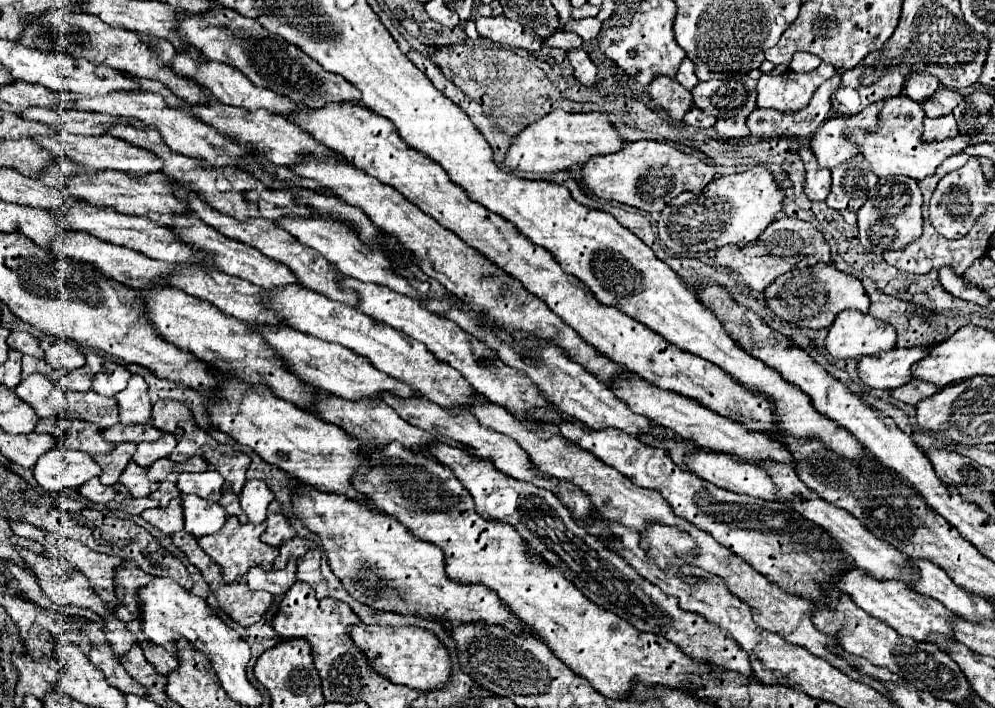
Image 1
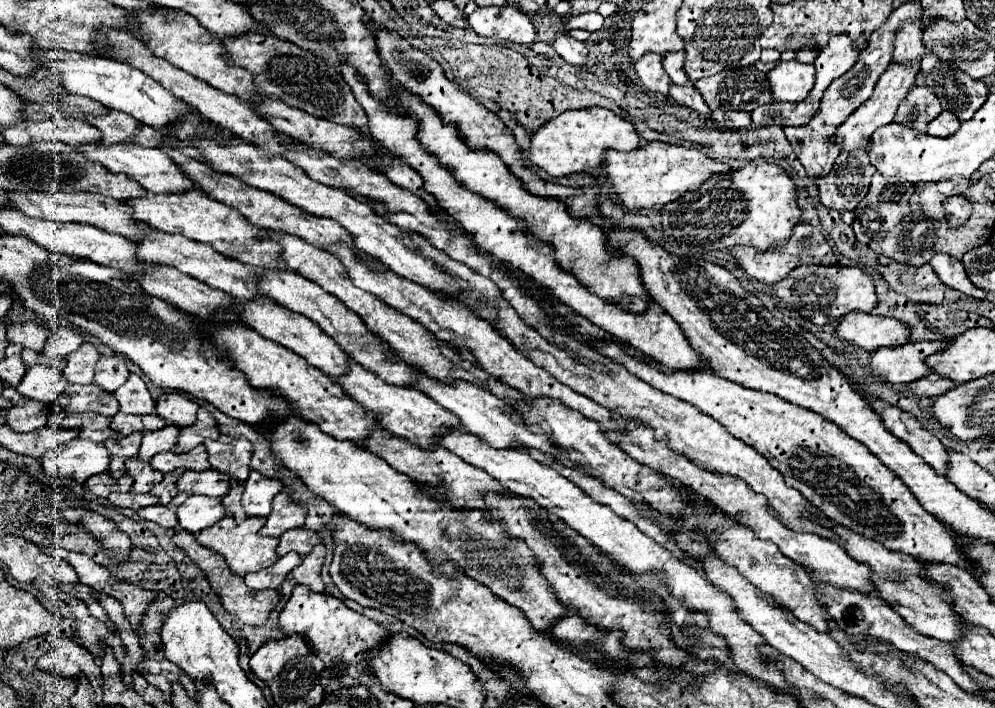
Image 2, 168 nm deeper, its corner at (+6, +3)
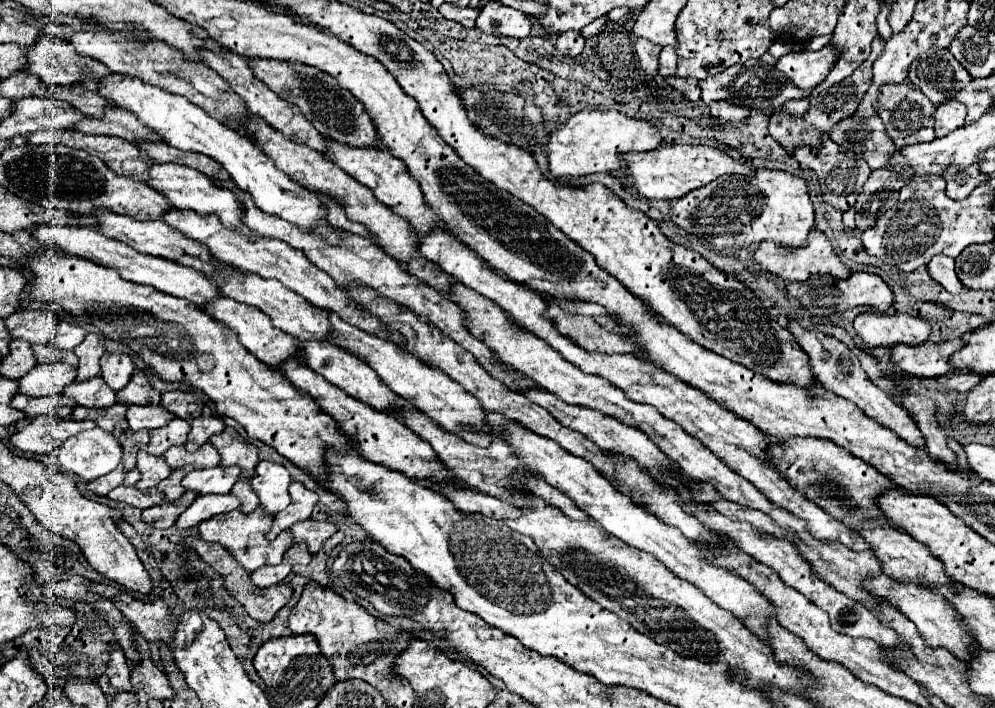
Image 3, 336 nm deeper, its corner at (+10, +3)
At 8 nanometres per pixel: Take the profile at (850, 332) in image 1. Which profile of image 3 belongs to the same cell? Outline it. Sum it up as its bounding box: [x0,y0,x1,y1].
[854,313,932,347]

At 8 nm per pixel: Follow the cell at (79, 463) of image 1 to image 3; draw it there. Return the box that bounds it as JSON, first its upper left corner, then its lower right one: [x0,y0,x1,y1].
[58,427,122,481]

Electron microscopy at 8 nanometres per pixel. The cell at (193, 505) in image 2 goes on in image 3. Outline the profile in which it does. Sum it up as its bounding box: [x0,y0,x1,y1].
[176,493,240,529]

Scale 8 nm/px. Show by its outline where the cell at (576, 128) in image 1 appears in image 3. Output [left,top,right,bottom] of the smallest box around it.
[548,109,662,177]

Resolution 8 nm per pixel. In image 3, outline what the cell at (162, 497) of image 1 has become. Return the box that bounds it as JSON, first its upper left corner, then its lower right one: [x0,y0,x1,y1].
[160,467,188,501]

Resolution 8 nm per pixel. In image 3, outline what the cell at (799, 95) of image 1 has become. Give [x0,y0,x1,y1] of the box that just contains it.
[776,45,838,89]

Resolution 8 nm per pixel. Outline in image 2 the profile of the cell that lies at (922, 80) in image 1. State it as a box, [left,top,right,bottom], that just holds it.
[894,25,926,65]

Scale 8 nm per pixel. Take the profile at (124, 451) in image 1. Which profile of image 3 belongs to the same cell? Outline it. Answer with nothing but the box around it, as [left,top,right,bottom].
[118,431,148,471]

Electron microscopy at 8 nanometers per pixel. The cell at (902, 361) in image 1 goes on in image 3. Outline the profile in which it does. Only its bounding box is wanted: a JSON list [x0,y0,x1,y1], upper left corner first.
[892,339,964,377]

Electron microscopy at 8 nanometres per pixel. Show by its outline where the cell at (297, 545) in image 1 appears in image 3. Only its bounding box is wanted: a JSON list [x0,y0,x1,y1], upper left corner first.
[290,519,338,555]

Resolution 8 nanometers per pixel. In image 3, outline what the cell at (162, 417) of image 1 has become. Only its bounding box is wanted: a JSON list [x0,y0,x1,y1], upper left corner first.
[160,391,202,421]

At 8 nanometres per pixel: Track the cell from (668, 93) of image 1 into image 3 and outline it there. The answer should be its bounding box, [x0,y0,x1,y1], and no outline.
[636,39,660,75]

